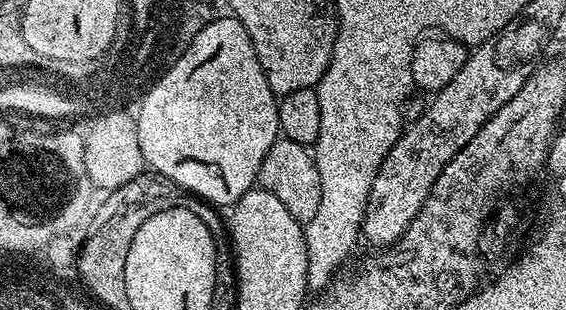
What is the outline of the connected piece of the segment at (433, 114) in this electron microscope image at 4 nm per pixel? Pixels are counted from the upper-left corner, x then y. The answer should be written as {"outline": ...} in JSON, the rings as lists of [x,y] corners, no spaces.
{"outline":[[[498,36],[493,40],[493,43],[491,44],[492,51],[490,53],[490,56],[485,57],[482,53],[473,53],[471,52],[469,56],[467,56],[466,61],[463,65],[463,67],[460,68],[458,73],[452,77],[450,82],[446,84],[441,90],[438,92],[435,92],[435,95],[432,97],[432,101],[428,108],[426,108],[422,115],[410,126],[410,124],[399,134],[399,137],[397,141],[394,143],[392,149],[389,150],[389,152],[385,155],[385,159],[382,161],[381,166],[379,167],[377,173],[374,175],[373,183],[370,186],[369,195],[366,199],[365,204],[365,213],[362,215],[362,225],[360,228],[361,236],[364,238],[366,237],[367,241],[372,244],[372,247],[383,247],[383,246],[390,246],[390,244],[396,242],[399,238],[401,238],[403,232],[407,230],[407,228],[410,226],[411,220],[414,218],[417,218],[418,211],[423,205],[423,201],[427,199],[427,196],[429,194],[429,191],[431,187],[433,186],[433,183],[435,183],[436,179],[440,175],[441,171],[445,169],[445,166],[448,164],[449,161],[451,161],[452,158],[454,158],[463,148],[466,146],[467,142],[476,135],[476,133],[480,130],[480,128],[491,118],[495,112],[499,109],[500,106],[508,102],[509,99],[511,99],[512,96],[515,95],[519,88],[519,82],[514,79],[508,79],[512,81],[502,81],[503,77],[506,77],[506,72],[508,72],[509,67],[514,62],[524,62],[524,55],[522,55],[521,51],[519,49],[511,49],[507,46],[503,46],[502,40],[498,38]]]}

